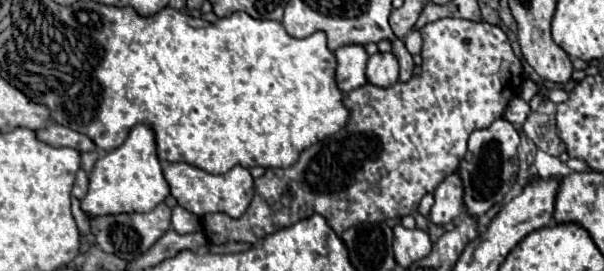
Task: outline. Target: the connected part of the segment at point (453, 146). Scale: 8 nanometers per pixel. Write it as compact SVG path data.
M447 17L447 19L439 19L435 23L429 23L421 29L421 37L423 37L423 49L421 49L421 57L423 57L423 65L421 65L421 73L419 75L413 75L409 81L397 81L393 87L387 87L387 89L379 89L371 83L347 93L343 97L343 105L349 109L349 121L345 127L341 127L335 135L329 135L325 137L323 141L311 145L309 149L305 149L299 159L287 167L287 169L275 169L275 167L269 167L265 169L265 175L255 179L255 199L251 201L251 205L247 207L247 211L239 217L239 219L231 219L229 215L225 213L213 213L213 215L205 215L203 217L203 231L207 235L207 241L209 243L227 243L227 241L245 241L245 243L259 243L263 237L279 231L281 227L287 227L287 225L293 225L295 221L303 219L303 217L309 217L311 213L319 213L327 219L327 223L331 225L331 229L335 229L335 233L343 233L345 229L353 227L355 221L357 223L367 223L367 221L379 221L379 217L383 219L389 217L389 219L401 219L405 215L413 215L419 207L419 201L427 195L427 193L433 193L435 187L439 185L439 181L443 181L443 177L447 177L447 173L453 173L461 159L465 157L467 153L467 137L475 131L475 129L485 129L487 125L491 125L495 119L503 117L505 113L505 107L509 105L509 101L513 97L519 95L521 91L521 83L525 79L525 73L523 73L523 65L521 61L515 57L513 49L511 49L511 43L507 39L507 33L497 27L497 25L491 25L491 23L485 23L485 21L467 21L467 19L453 19L453 17Z

